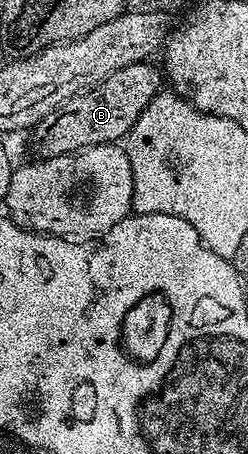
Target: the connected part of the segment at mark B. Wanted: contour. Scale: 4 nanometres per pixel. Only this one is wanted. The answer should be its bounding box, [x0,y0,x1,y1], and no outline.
[30,61,164,159]

